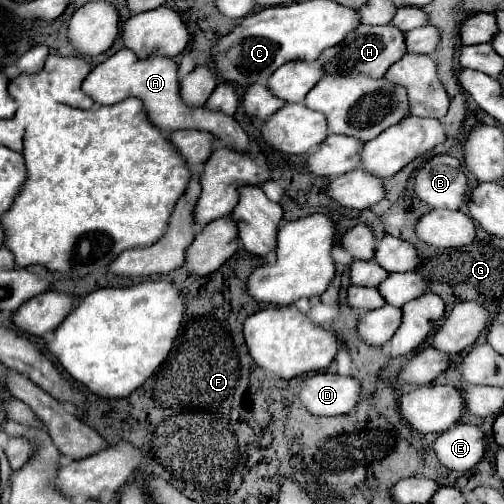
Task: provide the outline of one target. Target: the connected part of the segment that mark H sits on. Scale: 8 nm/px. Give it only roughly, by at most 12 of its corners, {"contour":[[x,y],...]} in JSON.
{"contour":[[351,30],[323,50],[325,74],[381,78],[405,54],[403,32]]}

